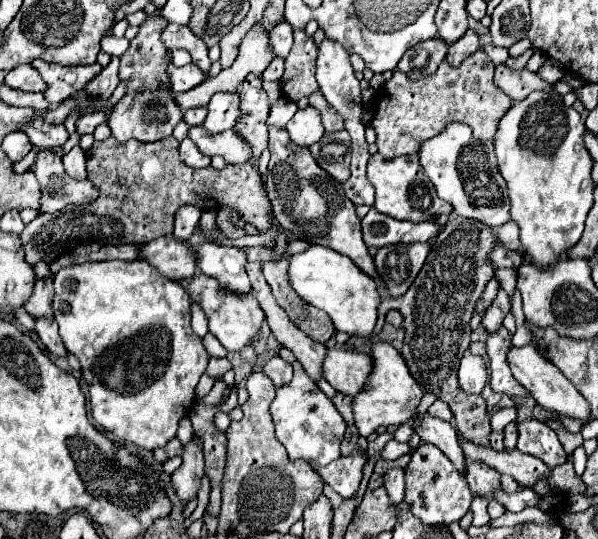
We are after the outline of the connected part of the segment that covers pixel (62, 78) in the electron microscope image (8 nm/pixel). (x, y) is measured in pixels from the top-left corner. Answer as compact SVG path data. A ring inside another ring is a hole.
M33 61L33 67L37 67L43 81L47 83L45 99L51 105L59 105L61 101L83 91L85 85L101 71L99 63L61 67L61 65L45 63L45 61Z

